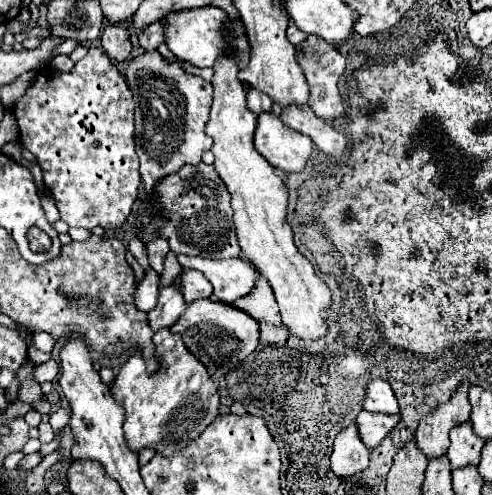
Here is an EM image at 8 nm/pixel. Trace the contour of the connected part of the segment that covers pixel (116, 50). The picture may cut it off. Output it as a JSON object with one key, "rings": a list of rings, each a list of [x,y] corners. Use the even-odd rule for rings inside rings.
{"rings":[[[116,24],[108,26],[102,34],[102,48],[110,58],[114,58],[118,62],[126,60],[132,50],[130,32],[124,26],[116,26]]]}

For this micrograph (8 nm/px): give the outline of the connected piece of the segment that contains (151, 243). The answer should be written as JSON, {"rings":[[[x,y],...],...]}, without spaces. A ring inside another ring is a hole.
{"rings":[[[156,236],[156,240],[148,240],[146,244],[146,252],[148,252],[148,260],[150,260],[150,268],[158,274],[162,274],[162,260],[168,254],[168,242],[160,236]]]}

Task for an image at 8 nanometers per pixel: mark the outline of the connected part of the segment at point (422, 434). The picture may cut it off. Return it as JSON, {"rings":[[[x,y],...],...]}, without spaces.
{"rings":[[[464,380],[456,396],[452,396],[446,404],[420,420],[414,440],[418,450],[422,450],[426,458],[442,458],[450,446],[450,430],[456,424],[464,424],[470,420],[472,408],[468,402],[468,386],[468,380]]]}

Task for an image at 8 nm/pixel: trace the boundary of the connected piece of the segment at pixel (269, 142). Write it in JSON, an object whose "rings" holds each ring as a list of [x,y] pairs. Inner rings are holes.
{"rings":[[[272,112],[258,116],[254,146],[274,168],[286,174],[302,172],[312,152],[312,140],[300,132],[284,128],[282,120]]]}

